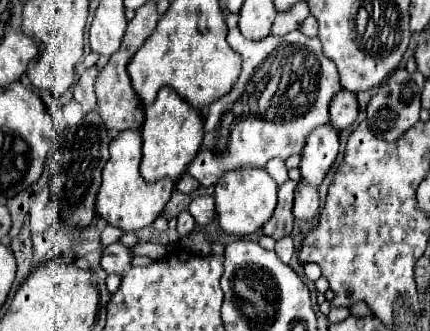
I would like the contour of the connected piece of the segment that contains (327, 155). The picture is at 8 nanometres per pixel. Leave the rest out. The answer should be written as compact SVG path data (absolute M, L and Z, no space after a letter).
M329 125L315 129L309 135L301 155L299 165L301 181L317 189L323 183L327 171L331 169L337 153L339 153L339 137L335 129L331 129Z

